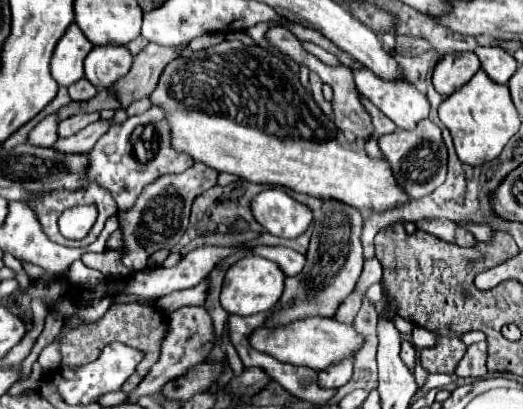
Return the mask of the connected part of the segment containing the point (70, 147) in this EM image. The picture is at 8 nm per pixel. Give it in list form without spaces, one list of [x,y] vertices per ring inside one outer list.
[[[100,119],[92,125],[88,125],[86,129],[78,131],[76,135],[68,137],[68,139],[58,139],[52,149],[58,153],[66,153],[66,155],[86,155],[94,143],[108,131],[108,121]]]

